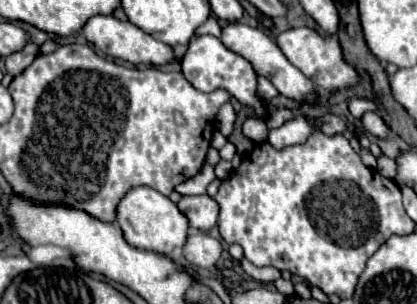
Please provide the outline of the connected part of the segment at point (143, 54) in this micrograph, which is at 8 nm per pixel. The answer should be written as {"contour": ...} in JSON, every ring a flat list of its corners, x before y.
{"contour":[[92,16,88,18,88,22,84,24,82,28,86,40,90,44,94,44,96,48,100,48,104,54,110,54,114,58,122,58,130,64,152,64,152,66,162,66,166,62,172,62,174,60,174,54,172,54,172,48,156,38,152,38,150,34,142,32,138,26,130,24,130,22,122,22,114,16]]}

